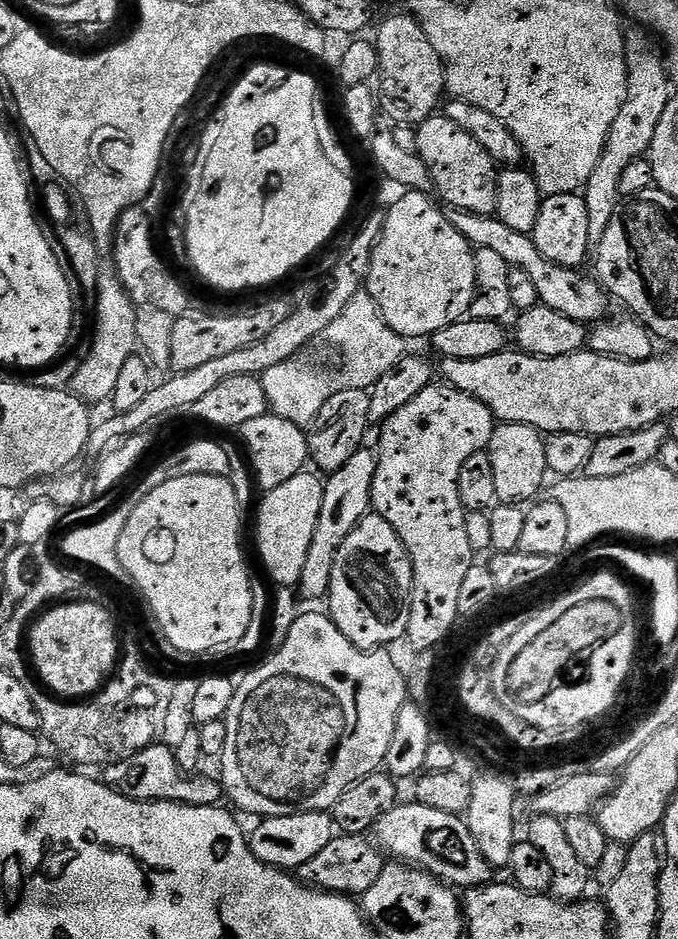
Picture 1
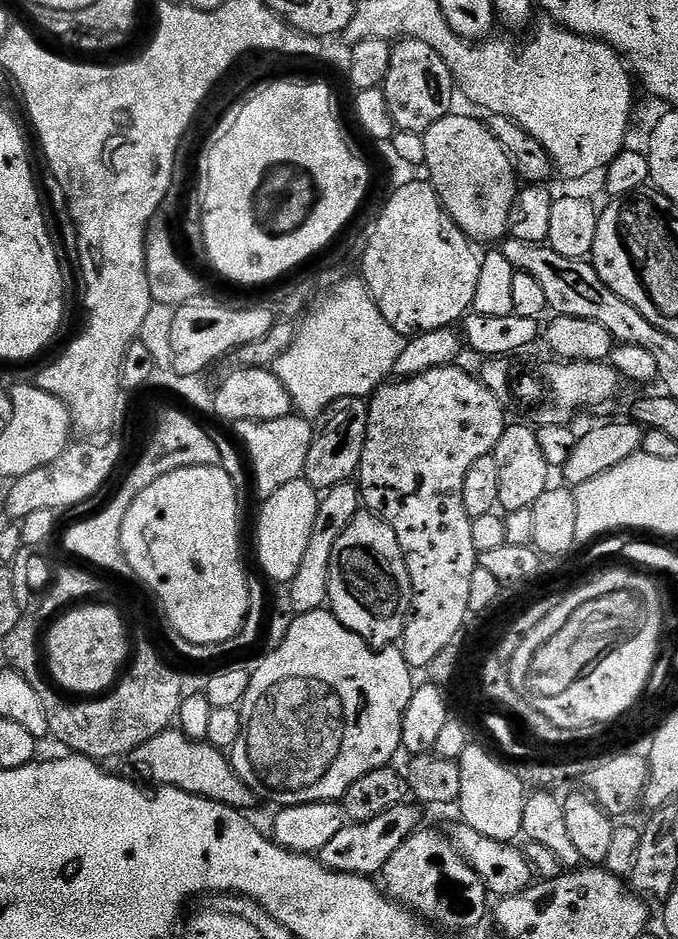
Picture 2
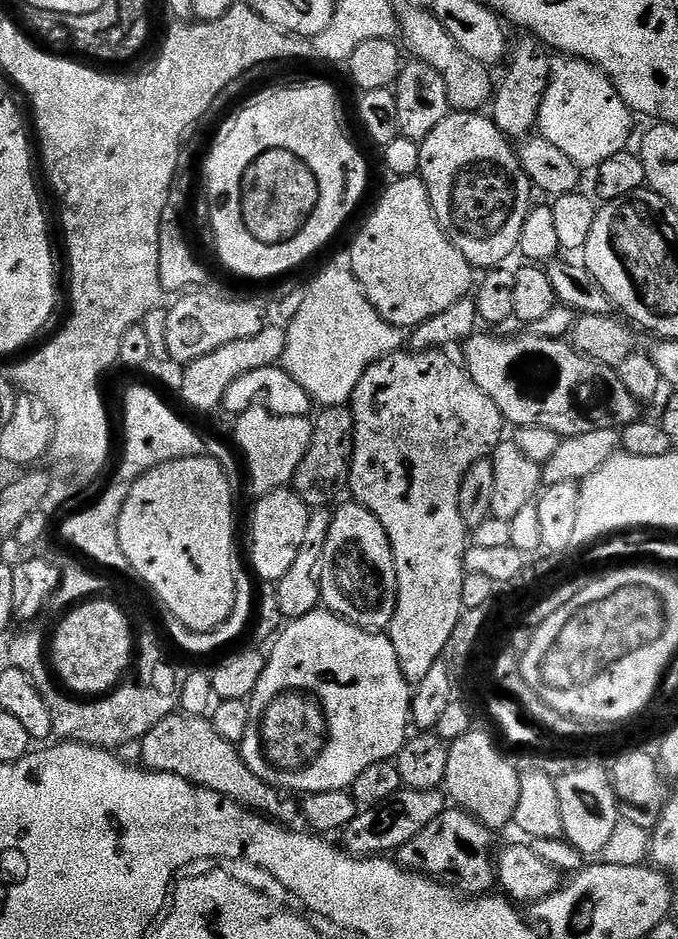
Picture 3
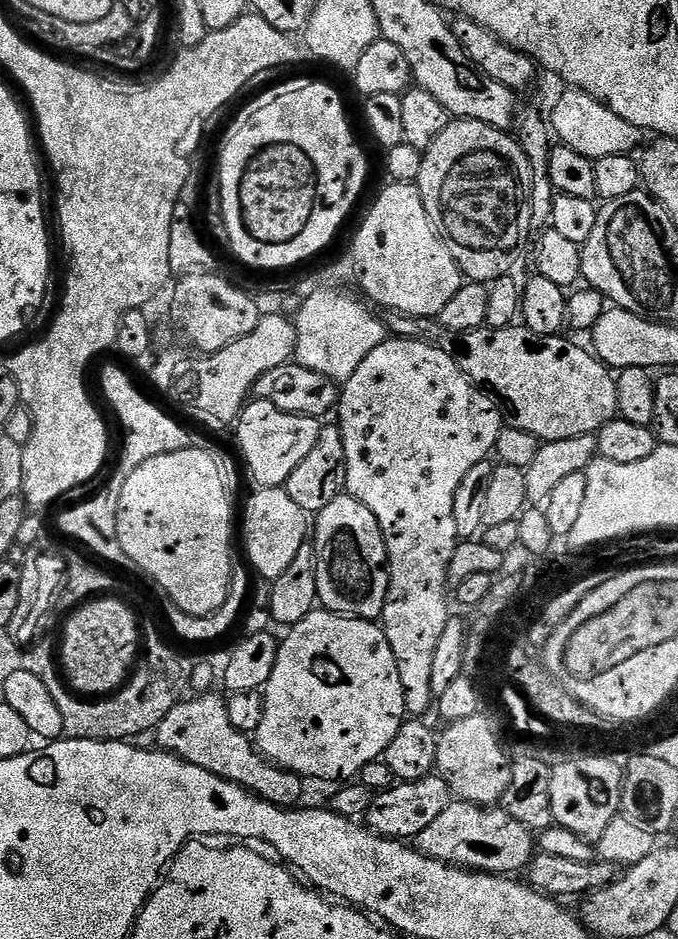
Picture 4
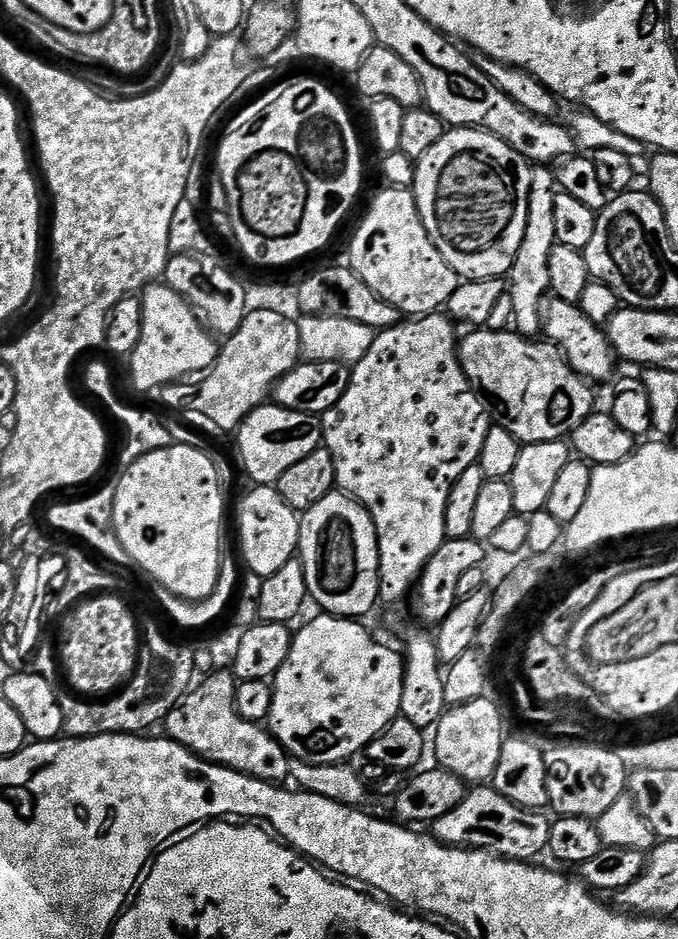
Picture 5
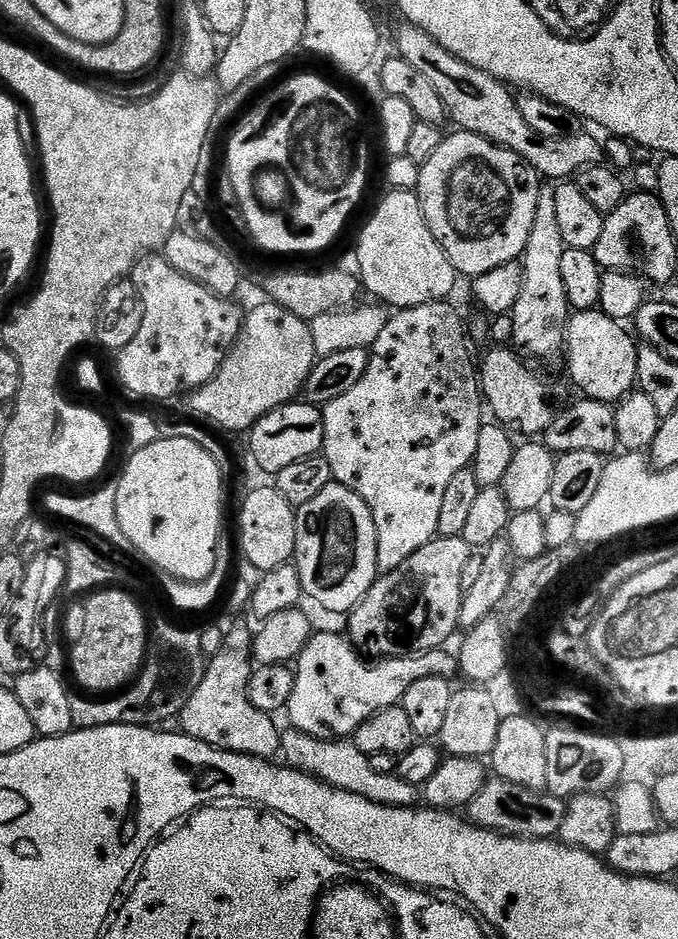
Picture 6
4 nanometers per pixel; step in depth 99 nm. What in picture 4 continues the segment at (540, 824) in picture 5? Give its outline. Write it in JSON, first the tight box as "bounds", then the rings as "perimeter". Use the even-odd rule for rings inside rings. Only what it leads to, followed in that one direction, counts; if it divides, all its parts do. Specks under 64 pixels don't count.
{"bounds":[414,800,534,876],"perimeter":[[[456,800],[435,822],[430,822],[422,834],[414,837],[414,847],[423,856],[440,860],[444,864],[455,864],[458,868],[466,868],[473,872],[491,872],[494,876],[516,874],[516,871],[527,869],[534,855],[533,829],[522,826],[518,818],[510,818],[510,814],[500,806],[471,804],[465,800]]]}

